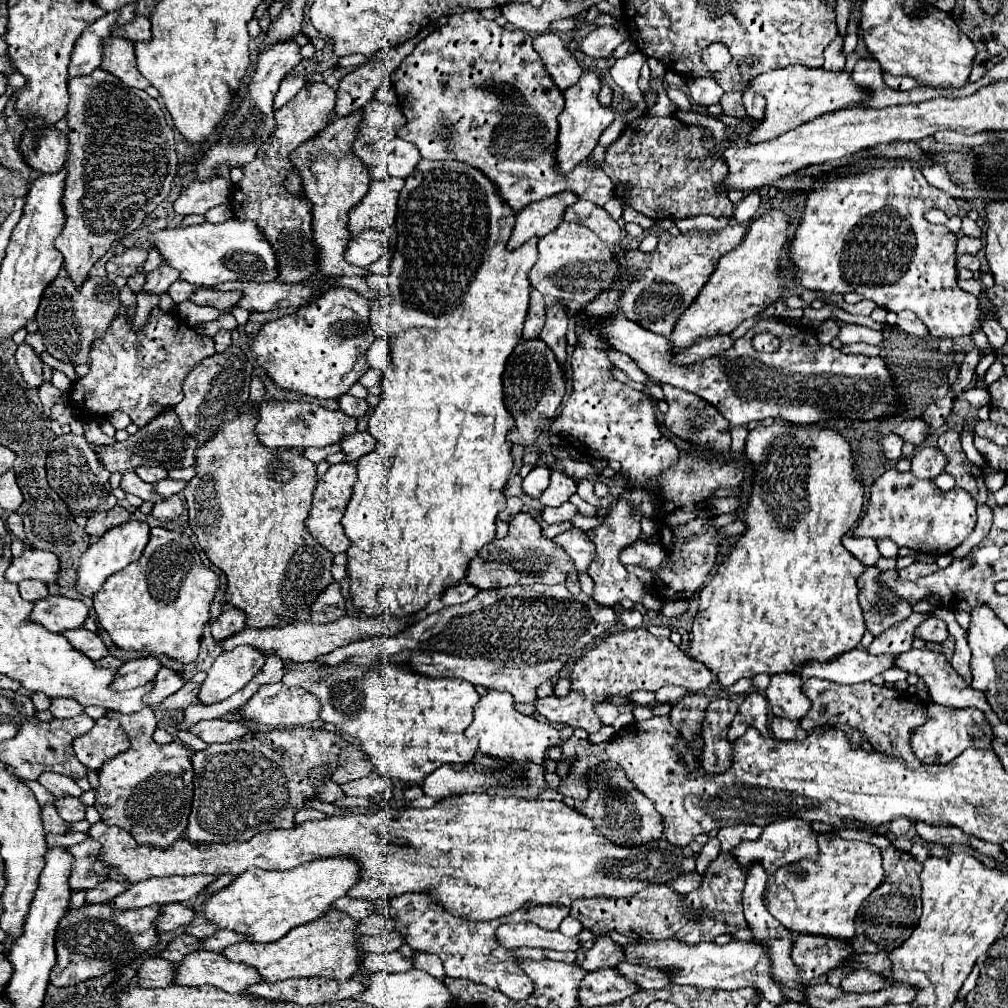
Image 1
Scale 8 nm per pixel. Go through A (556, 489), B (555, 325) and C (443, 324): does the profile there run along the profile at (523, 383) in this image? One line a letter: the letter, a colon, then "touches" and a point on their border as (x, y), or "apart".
A: apart
B: touches (552, 353)
C: touches (503, 394)

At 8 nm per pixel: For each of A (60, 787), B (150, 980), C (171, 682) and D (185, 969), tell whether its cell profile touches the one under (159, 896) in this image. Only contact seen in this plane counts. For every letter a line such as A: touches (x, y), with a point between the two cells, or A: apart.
A: apart
B: apart
C: apart
D: apart

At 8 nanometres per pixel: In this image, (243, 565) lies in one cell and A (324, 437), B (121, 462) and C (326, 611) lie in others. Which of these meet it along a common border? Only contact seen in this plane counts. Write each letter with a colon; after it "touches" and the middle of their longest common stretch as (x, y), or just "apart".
A: touches (264, 444)
B: touches (195, 456)
C: touches (316, 599)

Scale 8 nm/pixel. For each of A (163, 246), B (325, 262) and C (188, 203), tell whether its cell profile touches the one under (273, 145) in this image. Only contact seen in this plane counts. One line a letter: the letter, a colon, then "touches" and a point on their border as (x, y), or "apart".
A: touches (265, 238)
B: touches (312, 231)
C: touches (231, 193)

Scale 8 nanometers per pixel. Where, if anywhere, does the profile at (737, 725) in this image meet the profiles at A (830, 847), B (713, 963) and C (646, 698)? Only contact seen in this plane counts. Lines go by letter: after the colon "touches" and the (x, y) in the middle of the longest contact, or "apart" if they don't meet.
A: apart
B: apart
C: apart

